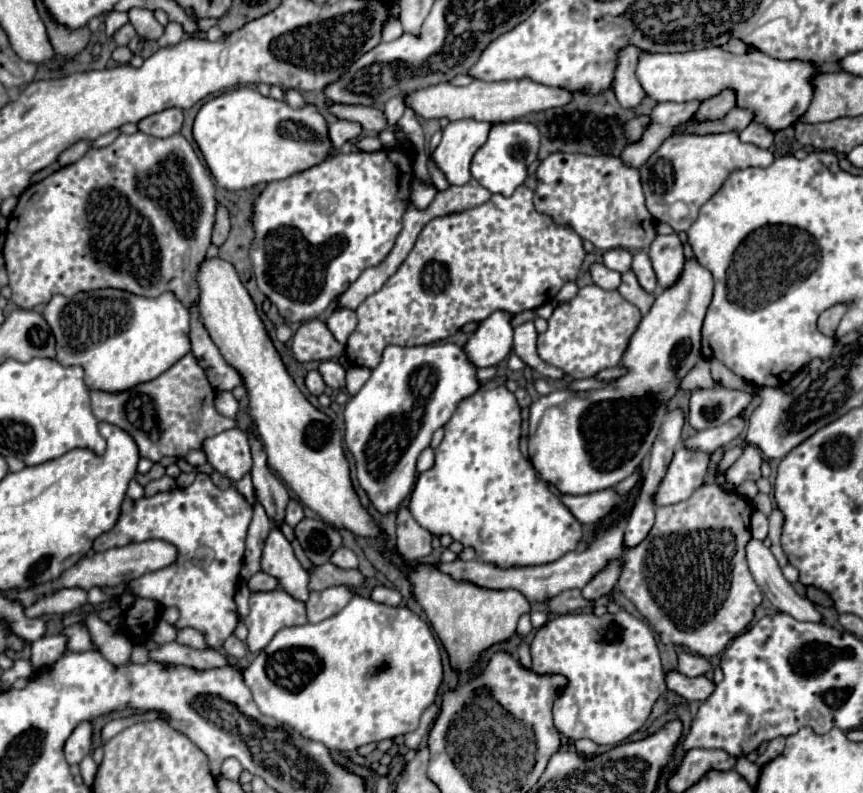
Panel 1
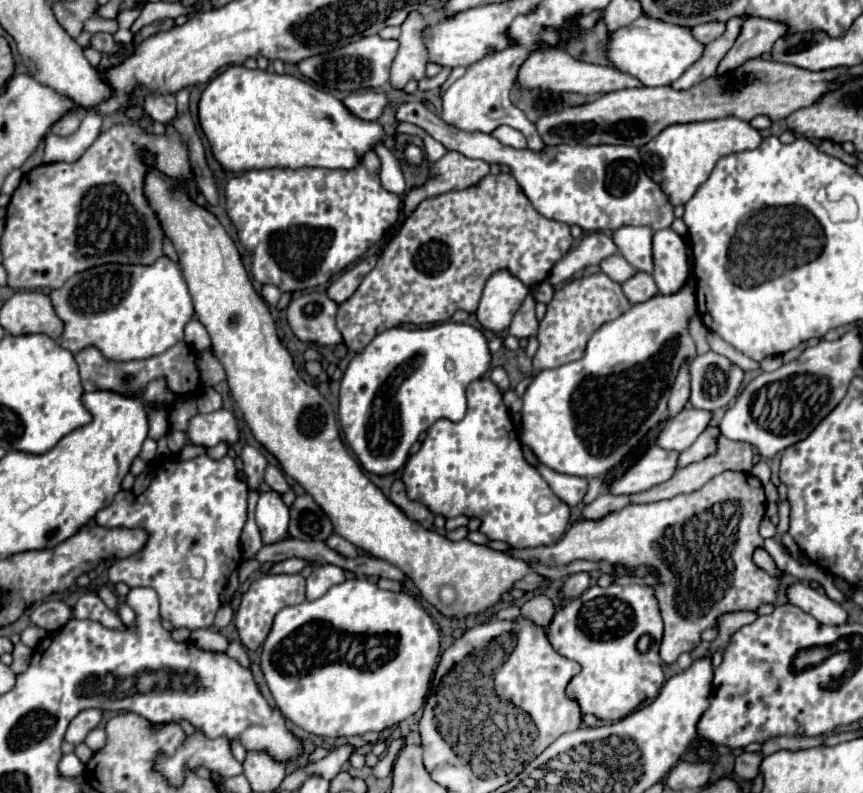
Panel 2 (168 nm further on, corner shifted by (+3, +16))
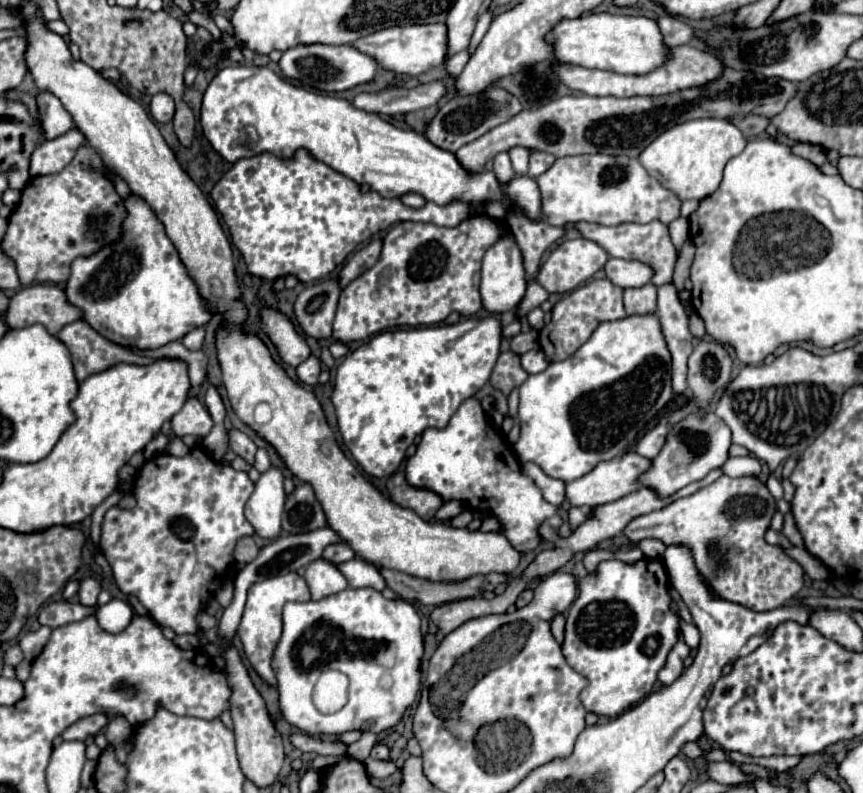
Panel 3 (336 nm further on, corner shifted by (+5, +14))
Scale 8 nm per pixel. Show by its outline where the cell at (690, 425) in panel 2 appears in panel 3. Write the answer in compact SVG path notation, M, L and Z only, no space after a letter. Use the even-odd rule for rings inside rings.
M658 424L654 430L650 430L638 444L636 452L646 458L656 458L658 450L662 450L662 442L666 442L666 434L670 434L672 424Z

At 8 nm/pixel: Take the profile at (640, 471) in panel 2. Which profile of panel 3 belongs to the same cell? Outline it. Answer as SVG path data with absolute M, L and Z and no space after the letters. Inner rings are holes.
M626 452L624 456L618 456L610 462L600 462L586 476L566 484L566 500L572 506L598 506L598 504L614 502L614 500L634 492L636 488L640 488L638 486L638 474L642 474L642 470L646 470L646 466L650 466L650 460L642 458L640 454L634 454L634 452Z

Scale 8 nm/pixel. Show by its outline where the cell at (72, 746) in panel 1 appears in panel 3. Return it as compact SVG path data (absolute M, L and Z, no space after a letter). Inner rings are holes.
M92 714L86 718L80 718L78 722L74 722L70 728L66 728L66 732L62 734L64 740L86 740L88 736L96 736L104 726L106 726L108 718L104 714Z

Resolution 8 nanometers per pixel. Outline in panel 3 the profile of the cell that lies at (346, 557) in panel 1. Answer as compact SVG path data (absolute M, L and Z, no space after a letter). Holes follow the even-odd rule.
M338 542L334 546L326 546L326 550L324 550L324 558L330 560L330 562L336 562L336 564L352 560L354 556L356 556L354 550L348 544L344 544L344 542Z

